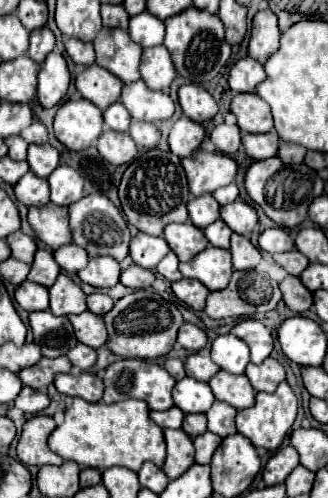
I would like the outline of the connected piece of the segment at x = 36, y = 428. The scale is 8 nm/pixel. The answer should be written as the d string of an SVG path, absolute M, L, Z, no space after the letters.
M46 415L32 417L24 423L24 429L22 429L22 435L16 447L18 459L22 465L42 467L42 465L62 465L64 463L48 447L48 437L54 431L54 427L56 427L54 419Z

